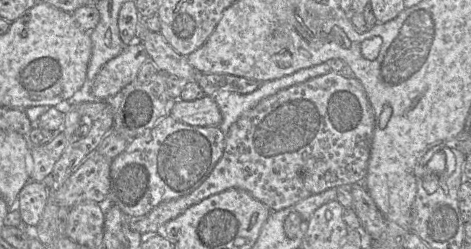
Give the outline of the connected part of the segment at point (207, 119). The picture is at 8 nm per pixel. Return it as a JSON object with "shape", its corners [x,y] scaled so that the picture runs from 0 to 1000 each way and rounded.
{"shape":[[[452,386],[414,406],[374,402],[365,410],[359,462],[380,490],[406,506],[465,506],[471,462]]]}

